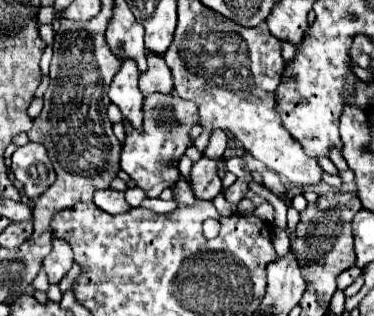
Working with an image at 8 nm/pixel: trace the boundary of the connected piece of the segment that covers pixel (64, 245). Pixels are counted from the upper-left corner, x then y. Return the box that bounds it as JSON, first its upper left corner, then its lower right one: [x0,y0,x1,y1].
[44,238,72,284]

